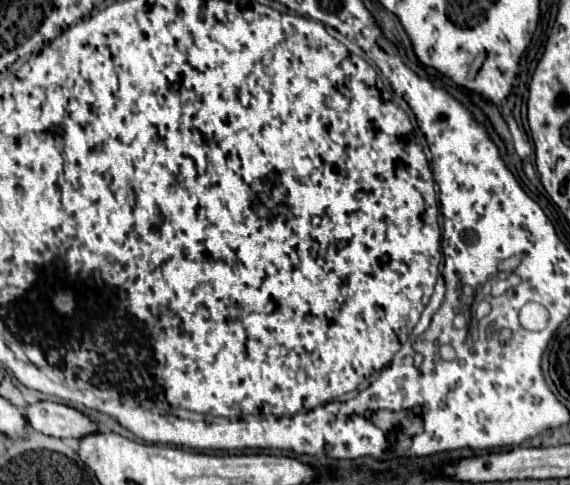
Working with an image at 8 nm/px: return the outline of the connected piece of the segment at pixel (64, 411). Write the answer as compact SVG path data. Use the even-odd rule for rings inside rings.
M59 402L27 406L27 420L31 428L55 438L81 438L81 434L93 434L93 430L99 430L95 420Z

